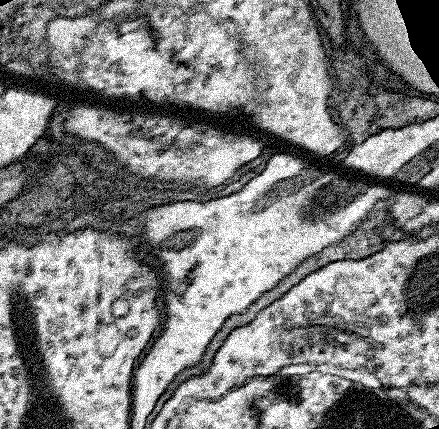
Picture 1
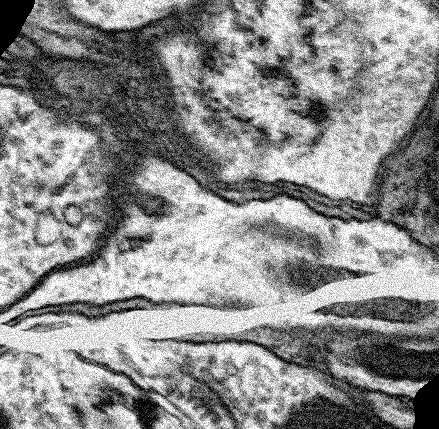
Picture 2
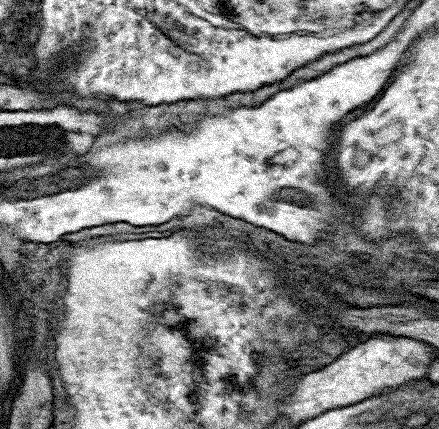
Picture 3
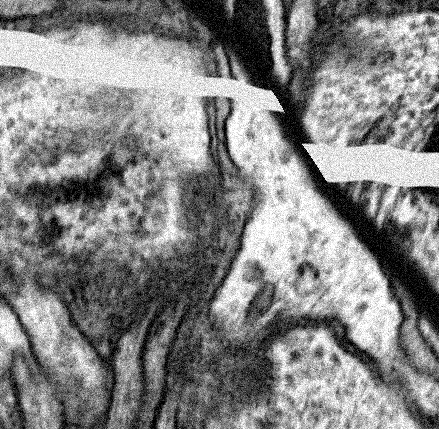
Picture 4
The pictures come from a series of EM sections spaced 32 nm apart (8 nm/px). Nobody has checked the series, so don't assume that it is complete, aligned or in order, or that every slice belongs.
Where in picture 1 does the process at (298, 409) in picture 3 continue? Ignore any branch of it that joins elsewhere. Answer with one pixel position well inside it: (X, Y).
(16, 120)

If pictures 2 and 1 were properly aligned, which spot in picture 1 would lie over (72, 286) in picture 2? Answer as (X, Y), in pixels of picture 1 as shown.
(162, 364)

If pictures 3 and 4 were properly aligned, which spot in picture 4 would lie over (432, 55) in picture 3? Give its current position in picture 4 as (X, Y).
(386, 399)

